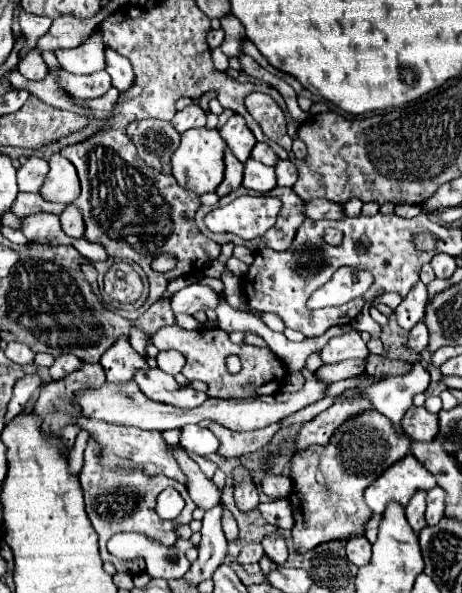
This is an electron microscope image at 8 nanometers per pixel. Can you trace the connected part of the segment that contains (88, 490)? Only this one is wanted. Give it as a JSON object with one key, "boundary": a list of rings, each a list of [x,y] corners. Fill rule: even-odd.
{"boundary":[[[92,437],[88,439],[88,447],[84,451],[84,467],[80,471],[80,483],[82,483],[84,501],[86,501],[86,513],[88,513],[88,517],[92,521],[92,527],[98,533],[98,539],[100,539],[100,557],[102,557],[102,561],[112,563],[118,571],[124,571],[128,575],[142,573],[144,571],[144,563],[140,563],[140,567],[128,567],[128,563],[118,561],[116,557],[112,557],[106,551],[106,541],[112,535],[116,535],[120,531],[140,531],[140,533],[146,533],[148,537],[152,537],[152,539],[156,539],[156,541],[160,541],[164,545],[174,545],[176,539],[178,539],[176,527],[184,525],[184,523],[190,523],[192,521],[192,511],[196,509],[196,505],[188,497],[186,487],[176,483],[176,481],[172,481],[172,479],[168,479],[168,477],[162,477],[162,475],[156,475],[156,477],[140,475],[140,471],[108,471],[106,467],[100,467],[100,445]],[[166,487],[178,489],[180,495],[186,501],[184,511],[174,521],[162,519],[156,513],[156,509],[154,509],[158,493],[162,489],[166,489]]]}

